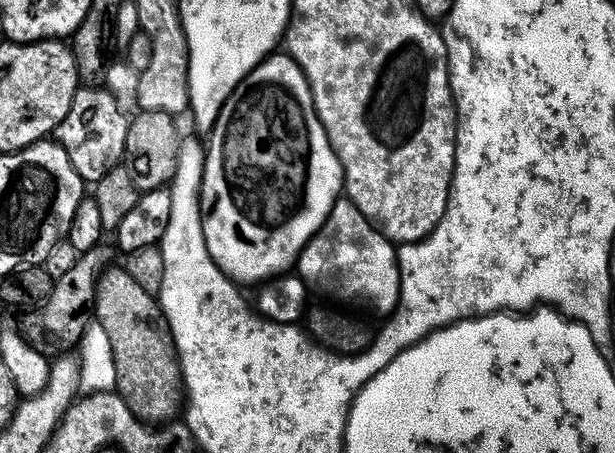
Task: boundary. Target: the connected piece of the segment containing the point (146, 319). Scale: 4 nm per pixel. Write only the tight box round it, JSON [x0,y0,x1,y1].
[95,267,187,427]

